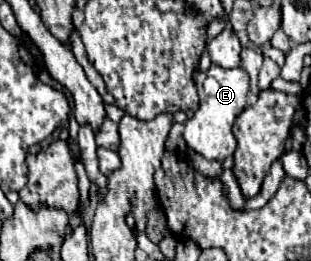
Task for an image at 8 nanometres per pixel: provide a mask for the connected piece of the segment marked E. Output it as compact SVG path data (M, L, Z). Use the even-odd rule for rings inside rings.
M211 65L207 71L199 71L196 77L196 88L199 91L199 109L195 115L185 123L185 143L189 149L197 151L205 159L219 159L233 155L237 141L231 133L235 117L247 107L247 91L249 91L249 75L243 67L223 69Z

